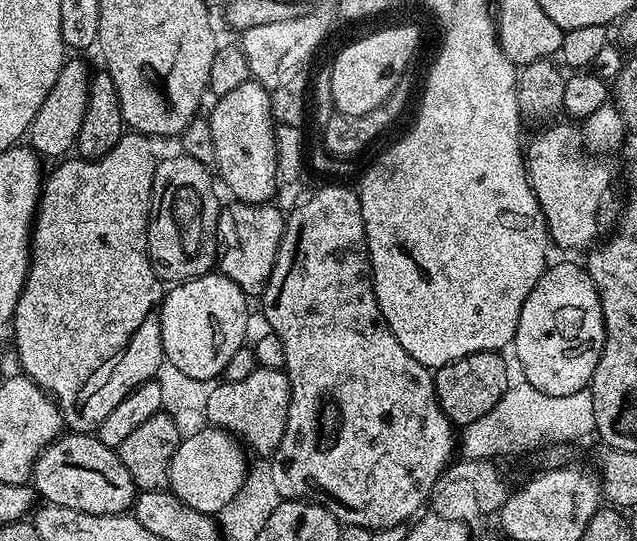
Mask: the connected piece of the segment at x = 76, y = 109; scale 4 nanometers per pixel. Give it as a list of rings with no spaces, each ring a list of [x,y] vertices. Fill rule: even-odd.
[[[74,56],[63,62],[60,76],[56,76],[56,84],[52,84],[52,92],[48,92],[48,96],[44,96],[44,104],[40,104],[40,112],[36,112],[30,125],[28,145],[35,154],[43,159],[58,160],[69,155],[75,149],[80,124],[84,120],[92,73],[91,67],[86,67],[78,58],[81,57]]]

